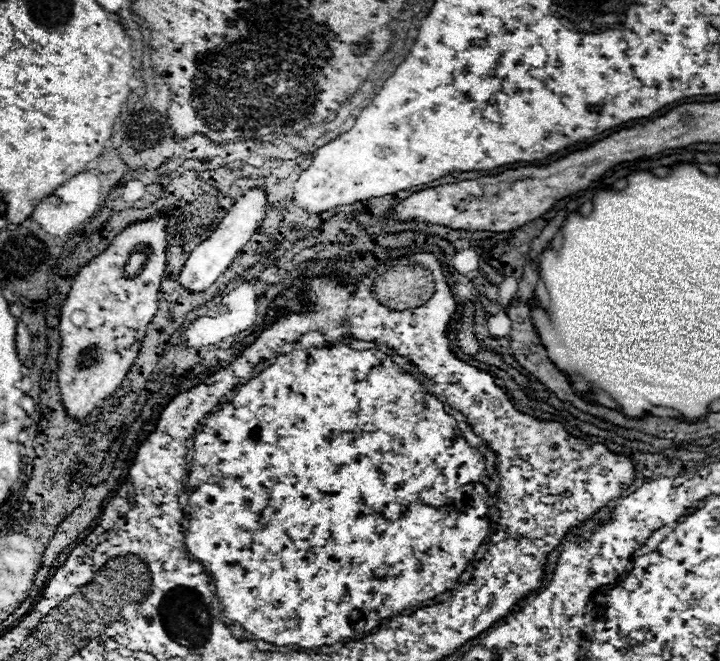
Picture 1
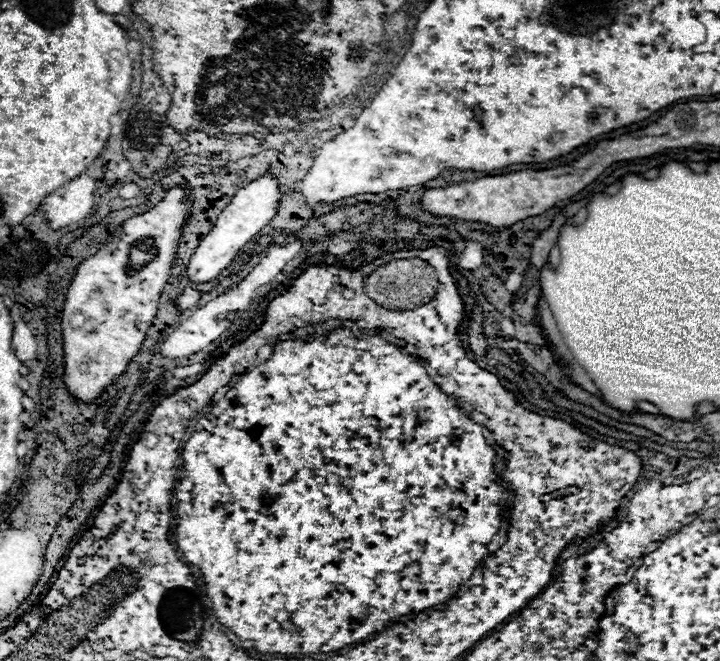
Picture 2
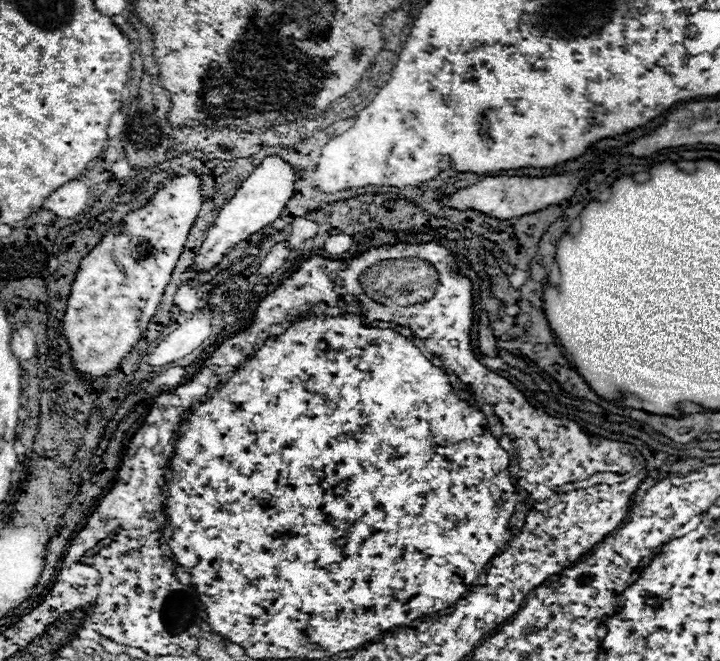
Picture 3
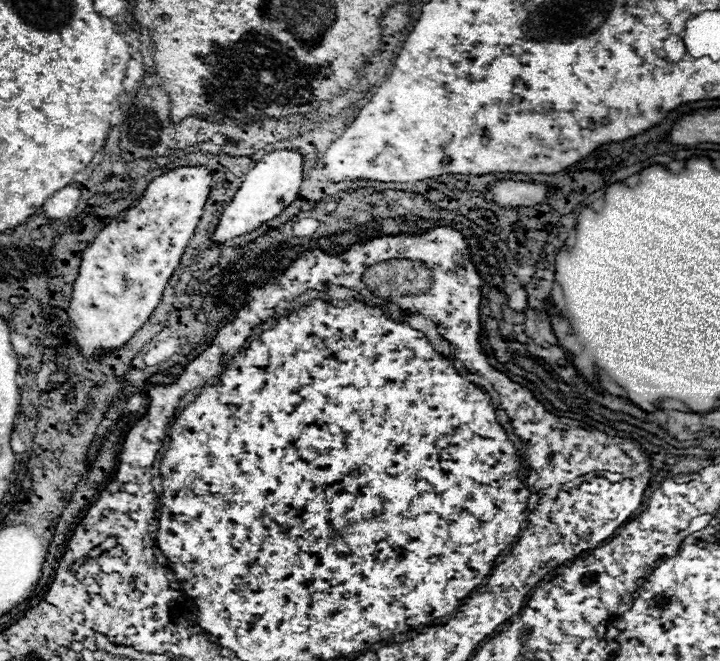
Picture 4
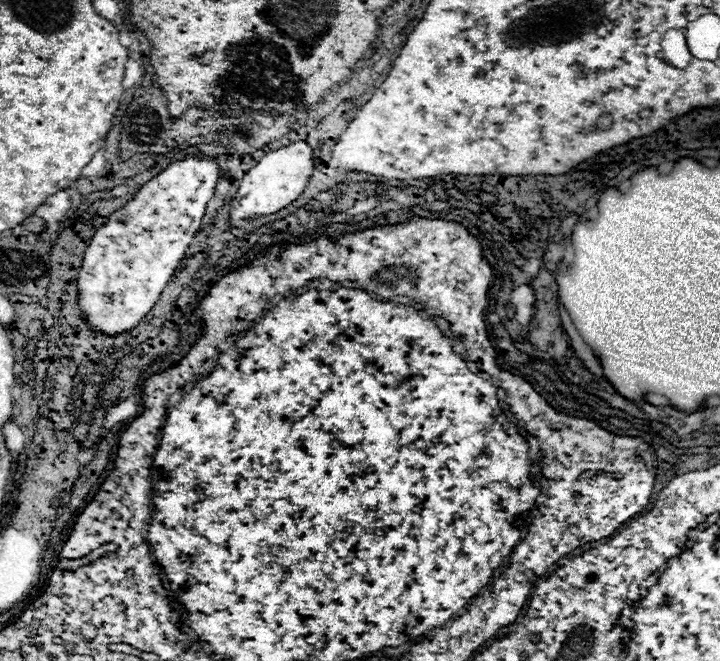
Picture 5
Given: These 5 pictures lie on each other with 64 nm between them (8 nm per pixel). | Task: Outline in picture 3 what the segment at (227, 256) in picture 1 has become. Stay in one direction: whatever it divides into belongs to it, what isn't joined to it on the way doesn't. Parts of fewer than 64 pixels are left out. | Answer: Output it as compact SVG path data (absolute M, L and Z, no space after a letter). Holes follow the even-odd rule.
M278 156L264 158L264 162L252 172L252 176L238 188L238 192L232 196L232 200L220 210L212 230L208 232L206 240L202 242L202 246L196 254L196 262L194 262L196 270L210 272L216 264L220 264L224 260L224 256L232 248L236 248L236 244L240 244L242 240L248 240L252 234L256 234L264 226L272 224L284 210L284 206L294 190L294 182L296 182L296 176L284 160L280 160Z

